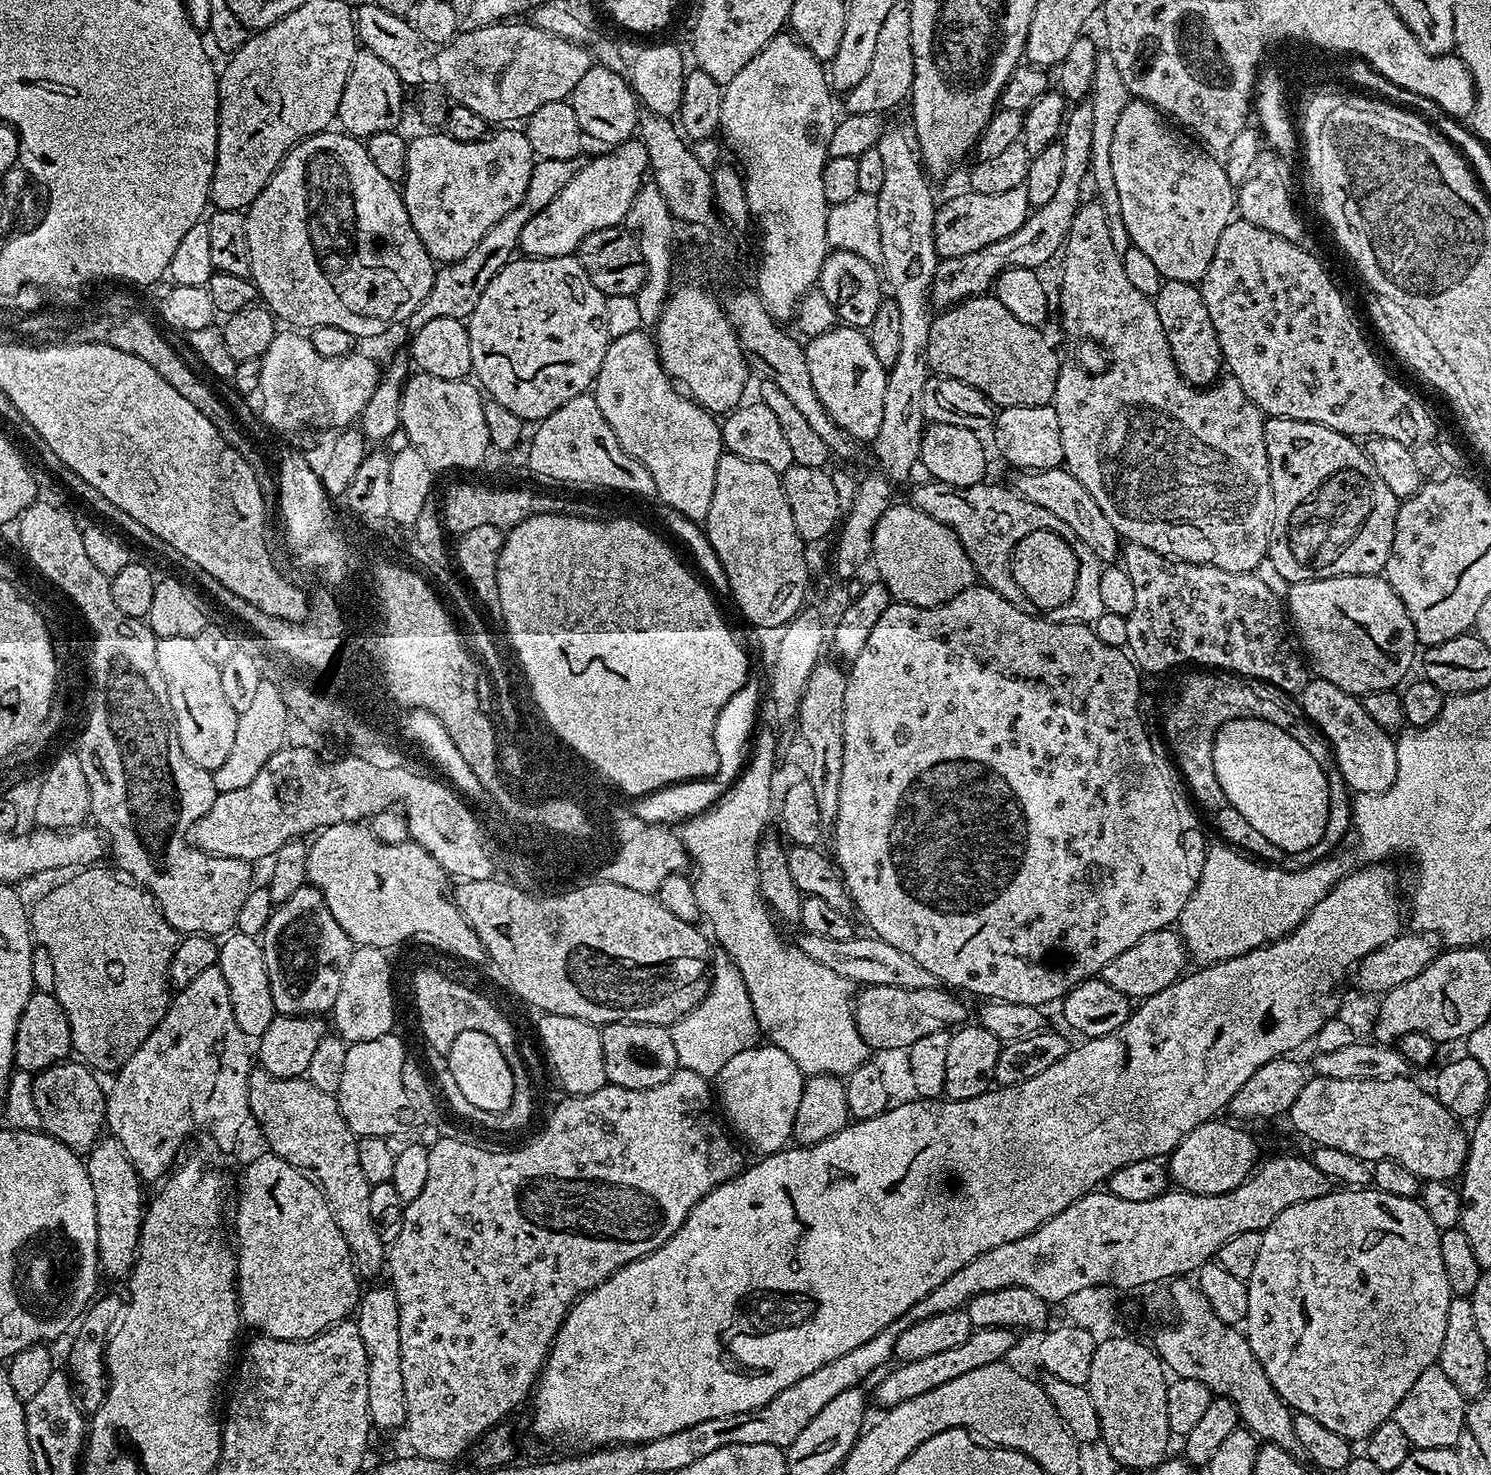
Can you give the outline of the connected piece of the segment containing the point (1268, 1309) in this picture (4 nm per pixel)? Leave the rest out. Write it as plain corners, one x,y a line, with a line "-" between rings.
1344,1186
1318,1198
1303,1200
1294,1206
1286,1206
1286,1210
1282,1210
1282,1214
1278,1214
1278,1218
1270,1222
1270,1226
1262,1233
1262,1246
1258,1249
1254,1274
1250,1274
1246,1282
1250,1298
1246,1335
1250,1350
1254,1350
1258,1362
1262,1362
1262,1370
1266,1370
1266,1378
1270,1378
1274,1390
1289,1408
1302,1414
1310,1414
1310,1418
1322,1422
1326,1430
1342,1434
1342,1438
1349,1442
1367,1441
1368,1436
1374,1434
1378,1426
1382,1426
1382,1422
1392,1419
1392,1411
1396,1409
1398,1402
1402,1402
1402,1398
1406,1398
1406,1390
1414,1386
1418,1374
1422,1374
1422,1370
1437,1363
1440,1358
1442,1334
1446,1334
1446,1310
1450,1310
1453,1297
1439,1249
1441,1233
1441,1229
1430,1222
1430,1214
1426,1214
1419,1199
1383,1193
1373,1186

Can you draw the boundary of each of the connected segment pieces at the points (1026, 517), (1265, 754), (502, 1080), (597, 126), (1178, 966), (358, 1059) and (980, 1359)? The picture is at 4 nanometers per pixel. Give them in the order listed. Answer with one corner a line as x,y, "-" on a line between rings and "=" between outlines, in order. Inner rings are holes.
929,478
915,485
916,489
912,492
910,503
913,508
930,514
930,518
943,522
955,534
970,558
973,573
979,579
981,576
984,579
981,581
987,587
1012,604
1018,600
1018,590
1010,580
998,580
1004,574
1004,550
1006,546
1010,546
1010,536
1018,536
1028,528
1054,530
1058,536
1070,540
1076,540
1078,534
1074,534
1074,530
1070,530
1066,522
1054,518
1050,510
1042,510
1042,506
1030,502
1011,487
1008,489
1000,484
988,483
981,482
969,488
950,488
940,480
=
1230,720
1216,731
1212,746
1212,761
1214,762
1214,774
1218,778
1218,786
1222,786
1222,794
1226,794
1230,806
1234,806
1234,810
1238,810
1238,814
1242,814
1242,818
1246,818
1246,822
1262,834
1262,838
1274,842
1274,846
1278,846
1285,854
1292,854
1292,852
1307,854
1320,841
1326,830
1326,818
1328,817
1328,773
1322,770
1322,766
1318,766
1310,750
1306,750
1306,746
1298,742
1298,738
1286,734
1286,730
1265,720
=
462,1030
462,1034
454,1038
454,1046
450,1046
446,1060
448,1072
466,1103
473,1104
480,1112
499,1114
508,1110
514,1098
514,1074
502,1050
498,1050
498,1042
494,1042
490,1034
482,1034
482,1030
=
594,66
582,74
582,82
574,86
570,103
574,114
578,114
578,126
589,141
597,140
604,146
615,146
633,139
638,128
638,99
631,83
623,75
=
1159,928
1157,932
1138,938
1138,942
1134,942
1130,950
1122,950
1118,958
1110,958
1110,962
1106,962
1106,966
1100,971
1099,979
1105,980
1111,988
1118,990
1118,994
1127,996
1133,1002
1139,1002
1166,990
1166,986
1179,980
1185,971
1184,960
1186,961
1186,949
1179,931
=
396,1034
348,1045
338,1099
342,1118
357,1137
393,1138
392,1136
402,1135
415,1122
418,1109
410,1104
410,1099
406,1098
405,1087
402,1086
405,1059
404,1044
=
978,1328
973,1330
970,1338
966,1338
966,1342
961,1342
950,1350
918,1358
918,1362
897,1363
893,1372
885,1371
879,1377
881,1380
876,1388
876,1400
884,1404
885,1409
893,1408
902,1402
918,1398
918,1394
926,1394
926,1390
934,1390
953,1378
959,1378
961,1374
970,1374
970,1370
978,1370
978,1366
999,1364
1007,1357
1004,1355
1015,1346
1016,1336
1017,1333
1010,1328

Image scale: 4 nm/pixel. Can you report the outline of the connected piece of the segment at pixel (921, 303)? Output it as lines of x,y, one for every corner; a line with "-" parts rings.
885,127
875,148
882,158
882,190
878,190
877,222
881,238
881,258
878,263
883,283
890,299
898,306
900,341
898,354
887,369
886,394
882,394
882,426
870,448
876,451
880,468
892,480
909,479
910,466
920,455
920,438
926,421
922,415
922,386
930,375
924,359
930,323
929,294
932,275
936,273
938,257
934,246
934,218
937,201
932,201
932,188
927,184
922,165
913,145
896,128

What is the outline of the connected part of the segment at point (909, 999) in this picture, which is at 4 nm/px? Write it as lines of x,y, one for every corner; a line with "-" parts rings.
867,985
854,998
856,1028
869,1049
902,1052
927,1034
954,1028
967,1021
966,1008
955,996
955,993
940,986
905,990
901,987

